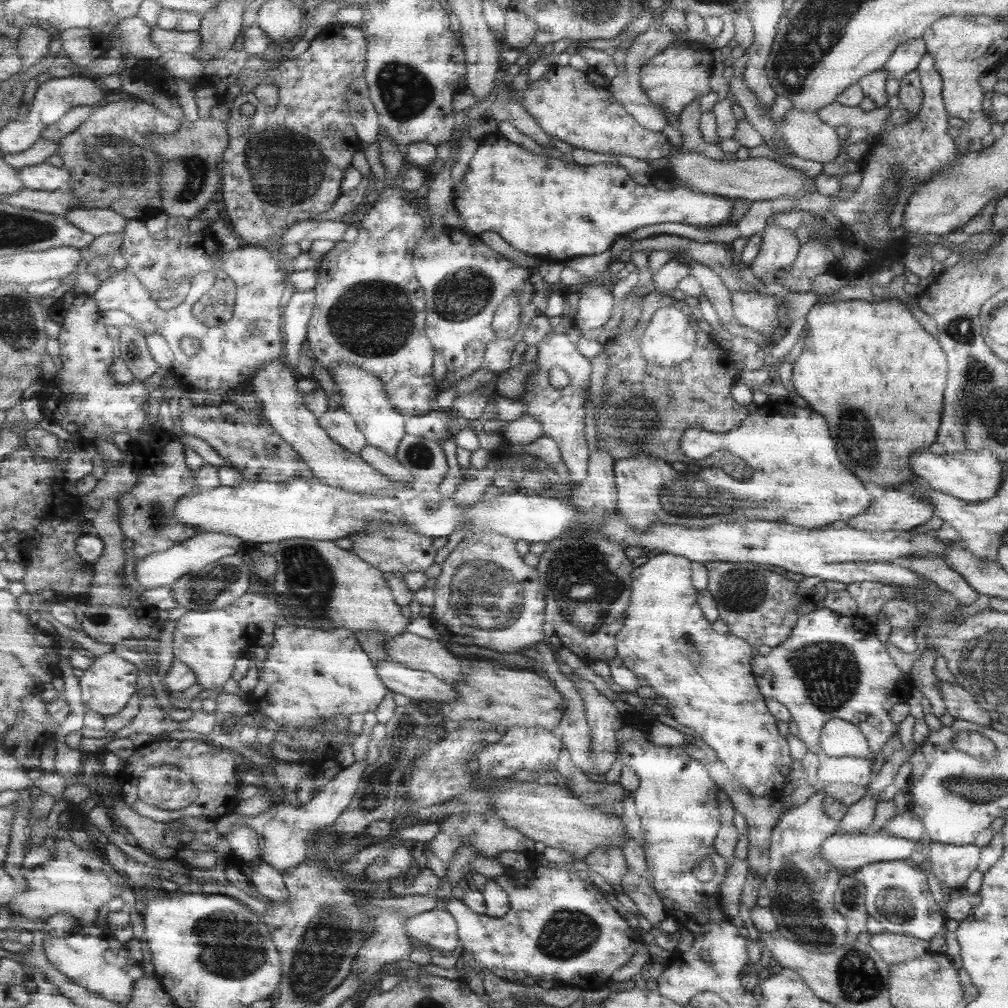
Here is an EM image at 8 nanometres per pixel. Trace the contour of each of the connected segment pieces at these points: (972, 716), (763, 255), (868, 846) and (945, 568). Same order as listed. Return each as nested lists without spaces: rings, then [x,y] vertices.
[[[938,681],[938,690],[942,692],[945,709],[955,719],[974,722],[982,727],[991,727],[995,715],[980,706],[979,702],[958,683]]]
[[[767,224],[760,237],[760,251],[748,267],[757,282],[768,285],[778,280],[776,272],[780,268],[788,269],[795,262],[801,244],[794,232],[777,224]]]
[[[880,830],[878,833],[865,832],[840,832],[829,836],[821,846],[819,855],[828,861],[834,868],[843,873],[852,873],[862,866],[873,862],[892,862],[893,860],[907,861],[910,854],[918,849],[918,842],[897,837]]]
[[[916,555],[912,558],[895,560],[895,563],[910,569],[920,578],[938,585],[940,589],[944,590],[944,593],[950,593],[962,607],[974,605],[978,599],[974,588],[970,588],[966,579],[961,574],[959,575],[944,559],[936,556],[927,558]]]

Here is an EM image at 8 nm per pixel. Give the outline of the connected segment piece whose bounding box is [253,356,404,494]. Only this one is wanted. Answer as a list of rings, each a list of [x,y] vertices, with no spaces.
[[[283,356],[259,368],[253,378],[253,386],[255,394],[264,405],[263,414],[284,440],[304,457],[315,476],[348,492],[377,494],[377,492],[395,492],[397,488],[403,488],[402,481],[387,477],[361,454],[348,450],[330,436],[328,430],[321,425],[321,419],[306,405],[305,395],[298,388],[300,377]]]

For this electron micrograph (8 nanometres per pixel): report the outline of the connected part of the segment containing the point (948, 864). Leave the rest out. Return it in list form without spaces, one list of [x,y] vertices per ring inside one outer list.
[[[931,841],[924,853],[932,863],[935,877],[945,891],[963,889],[972,871],[977,869],[981,848],[974,844],[954,845]]]

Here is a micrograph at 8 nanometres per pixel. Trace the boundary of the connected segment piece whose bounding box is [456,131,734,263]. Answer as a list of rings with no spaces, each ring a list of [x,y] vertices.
[[[498,131],[490,133],[483,139],[478,141],[478,150],[474,152],[468,171],[462,178],[459,187],[456,187],[456,209],[461,217],[468,221],[469,232],[472,236],[479,238],[482,232],[497,232],[502,238],[512,246],[512,248],[523,252],[527,256],[537,257],[541,262],[545,263],[567,263],[572,259],[584,256],[594,256],[609,250],[614,240],[628,235],[630,232],[640,228],[641,226],[650,226],[650,224],[666,224],[666,222],[678,222],[678,224],[691,224],[698,228],[708,226],[722,225],[726,220],[730,220],[732,216],[732,208],[734,200],[726,199],[722,196],[714,196],[714,194],[704,194],[704,192],[694,192],[689,188],[677,186],[675,189],[658,190],[654,185],[638,185],[629,175],[628,172],[620,165],[614,164],[598,164],[582,166],[575,164],[568,157],[561,159],[548,158],[547,156],[536,156],[528,150],[521,148],[518,144],[506,140]]]

